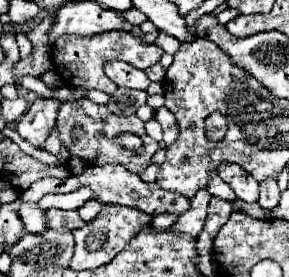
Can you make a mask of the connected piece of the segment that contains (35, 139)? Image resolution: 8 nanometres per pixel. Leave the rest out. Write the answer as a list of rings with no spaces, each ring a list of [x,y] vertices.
[[[36,98],[32,106],[22,114],[16,130],[32,146],[42,146],[56,124],[58,100],[56,98]]]

